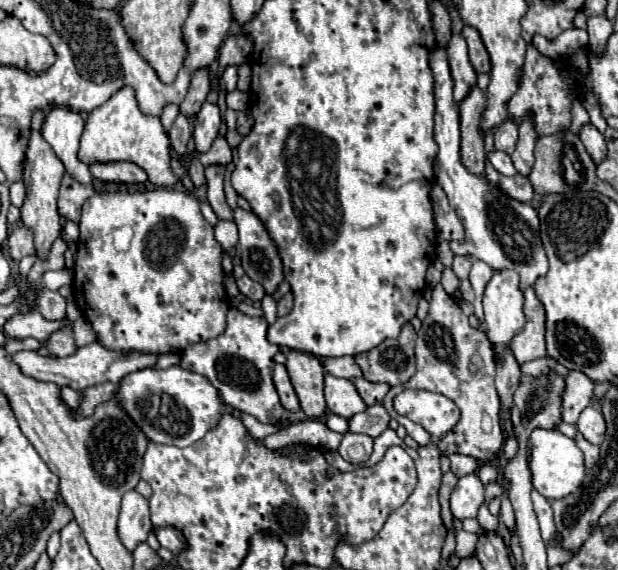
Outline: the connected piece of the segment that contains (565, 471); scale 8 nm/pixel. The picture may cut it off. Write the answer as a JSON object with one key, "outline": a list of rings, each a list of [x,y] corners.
{"outline":[[[534,428],[528,438],[528,468],[532,474],[532,486],[548,500],[558,500],[572,494],[578,488],[578,482],[586,476],[580,448],[572,438],[564,436],[556,428]]]}

